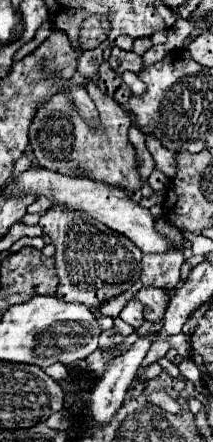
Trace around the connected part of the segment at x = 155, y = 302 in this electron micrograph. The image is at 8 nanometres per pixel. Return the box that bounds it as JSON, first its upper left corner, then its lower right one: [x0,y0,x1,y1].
[136,287,168,323]

